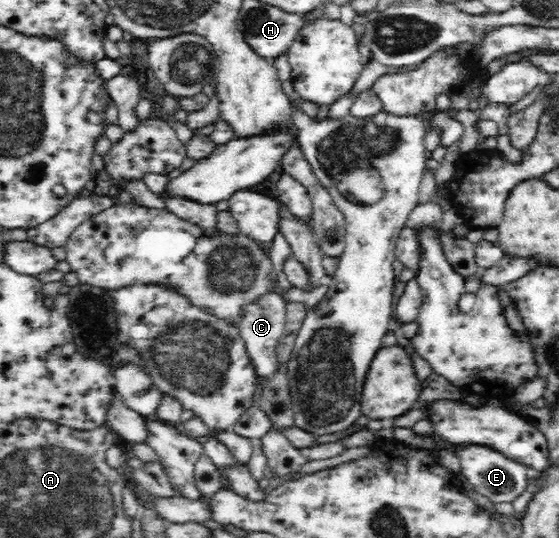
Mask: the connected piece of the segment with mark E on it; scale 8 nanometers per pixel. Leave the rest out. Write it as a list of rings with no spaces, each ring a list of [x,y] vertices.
[[[470,445],[458,453],[461,466],[461,474],[467,478],[478,490],[480,495],[485,496],[491,503],[513,502],[527,488],[527,478],[530,468],[513,461],[501,452],[495,451],[484,445]]]

